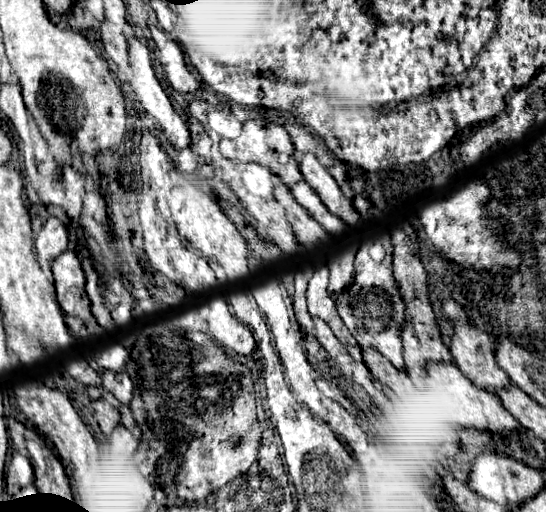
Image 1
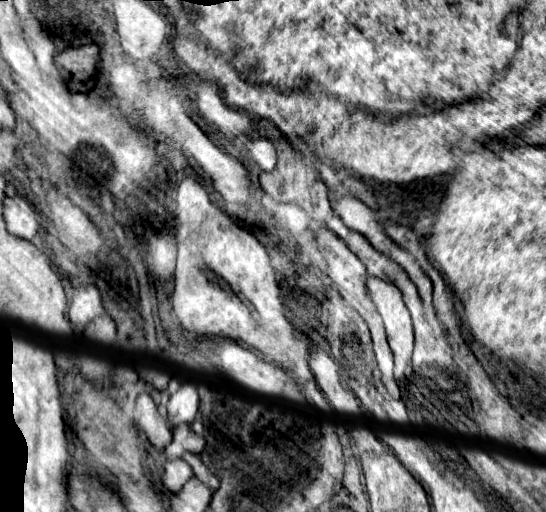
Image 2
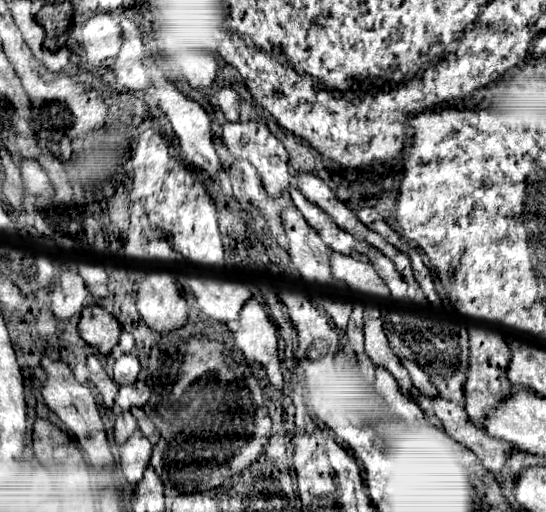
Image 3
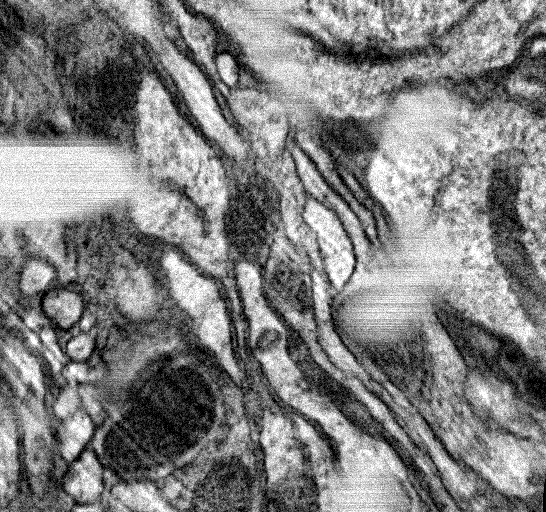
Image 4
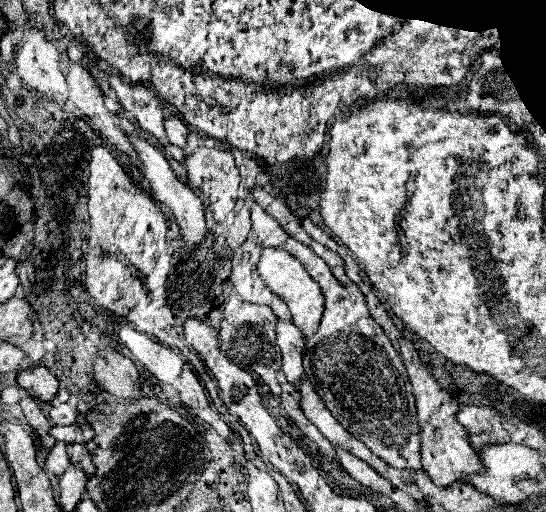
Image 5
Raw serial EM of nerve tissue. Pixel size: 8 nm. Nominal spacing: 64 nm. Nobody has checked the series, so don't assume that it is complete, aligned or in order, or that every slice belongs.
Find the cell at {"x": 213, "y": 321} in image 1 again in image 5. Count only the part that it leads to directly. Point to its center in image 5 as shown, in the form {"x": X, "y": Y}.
{"x": 193, "y": 395}

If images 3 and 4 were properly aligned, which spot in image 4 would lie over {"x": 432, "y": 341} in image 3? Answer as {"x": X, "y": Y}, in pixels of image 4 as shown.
{"x": 387, "y": 344}

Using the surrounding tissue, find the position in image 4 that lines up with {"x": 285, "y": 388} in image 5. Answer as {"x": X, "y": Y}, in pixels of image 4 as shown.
{"x": 314, "y": 335}

